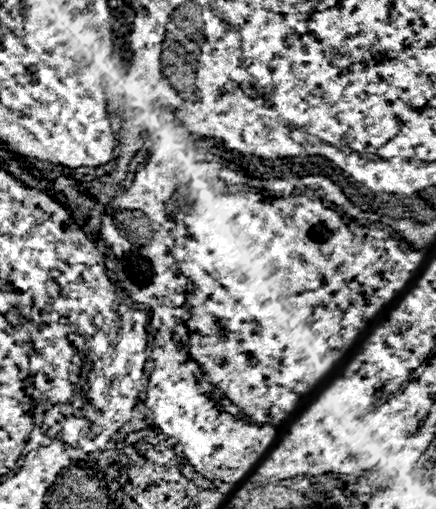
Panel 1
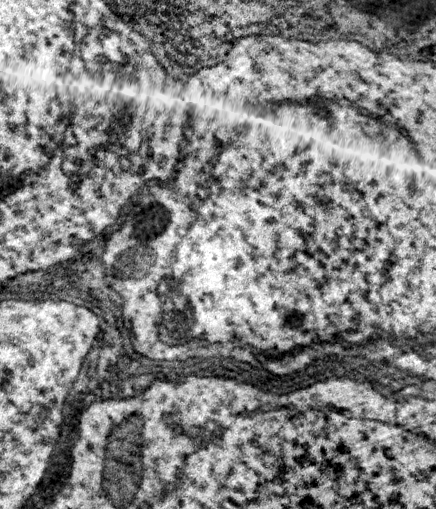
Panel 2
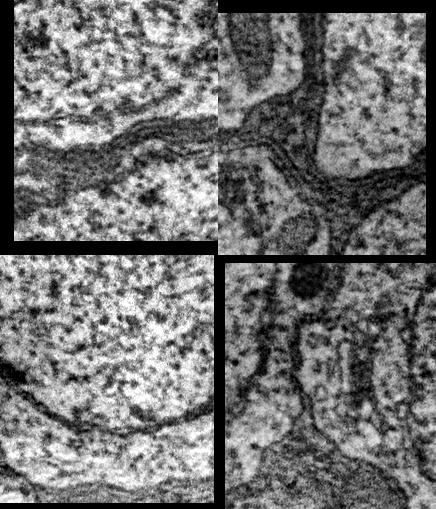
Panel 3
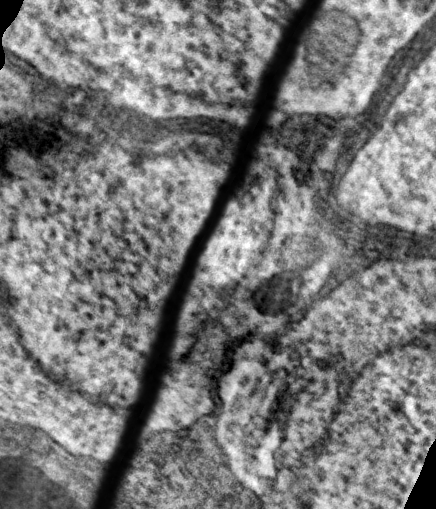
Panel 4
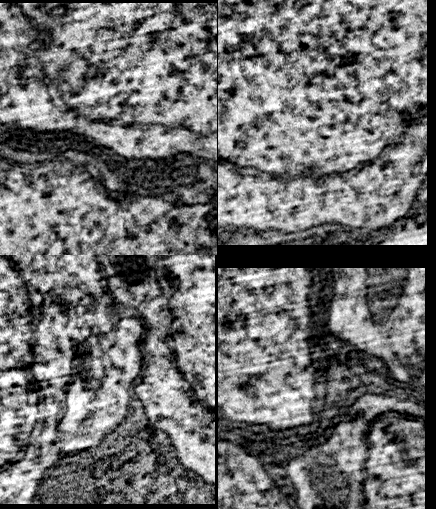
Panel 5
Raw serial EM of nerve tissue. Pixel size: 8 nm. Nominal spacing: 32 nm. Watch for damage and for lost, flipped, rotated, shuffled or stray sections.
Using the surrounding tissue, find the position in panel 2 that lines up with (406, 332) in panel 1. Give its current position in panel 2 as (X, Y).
(435, 229)

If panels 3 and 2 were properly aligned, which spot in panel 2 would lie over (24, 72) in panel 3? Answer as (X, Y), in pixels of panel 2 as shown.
(382, 474)

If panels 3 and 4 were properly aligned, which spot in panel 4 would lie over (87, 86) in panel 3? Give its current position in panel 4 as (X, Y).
(167, 62)

